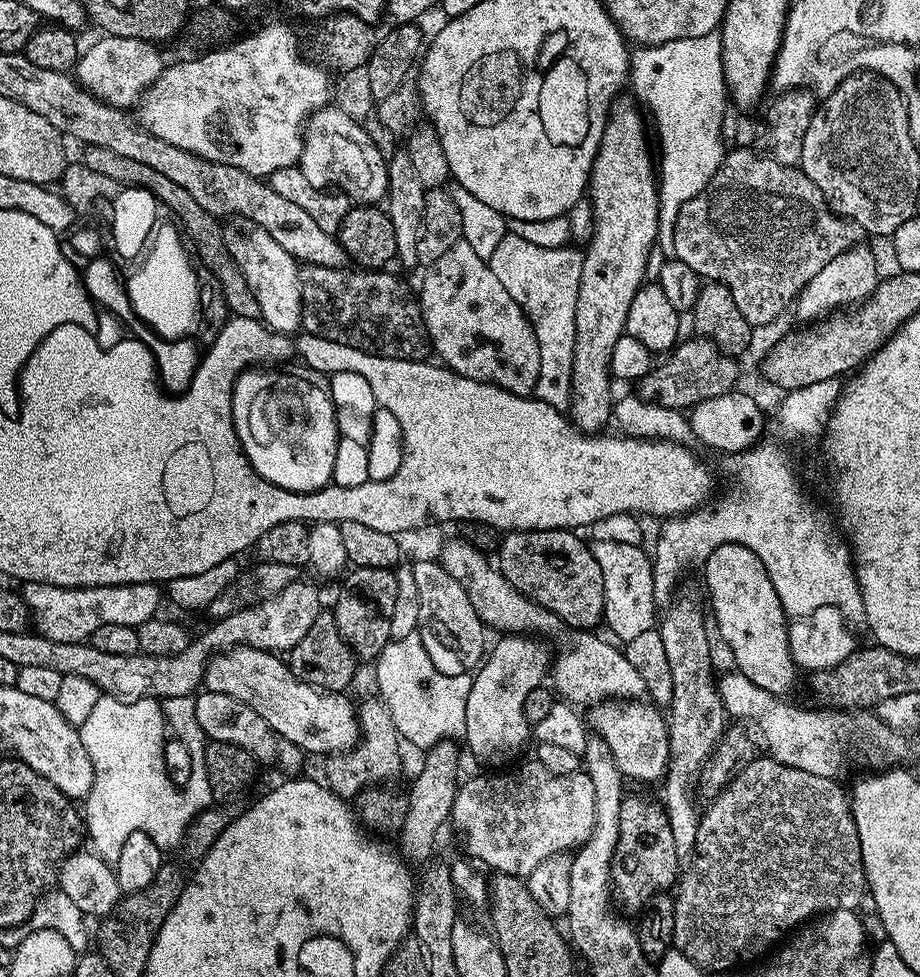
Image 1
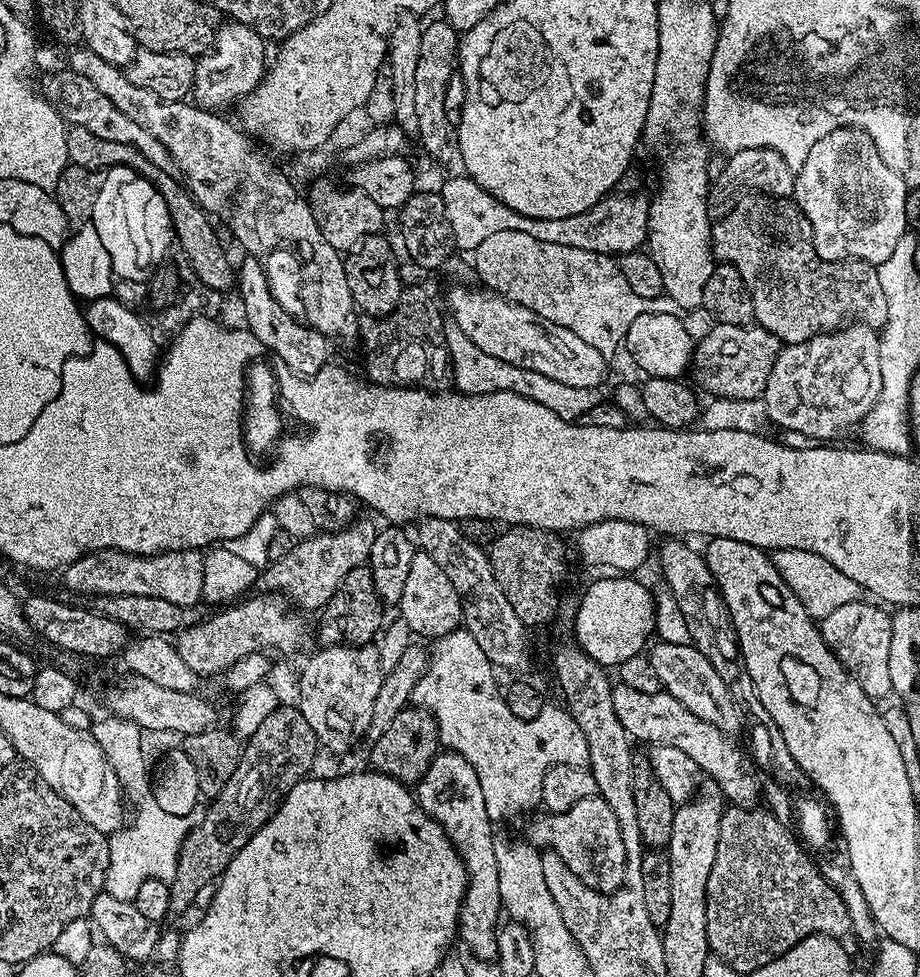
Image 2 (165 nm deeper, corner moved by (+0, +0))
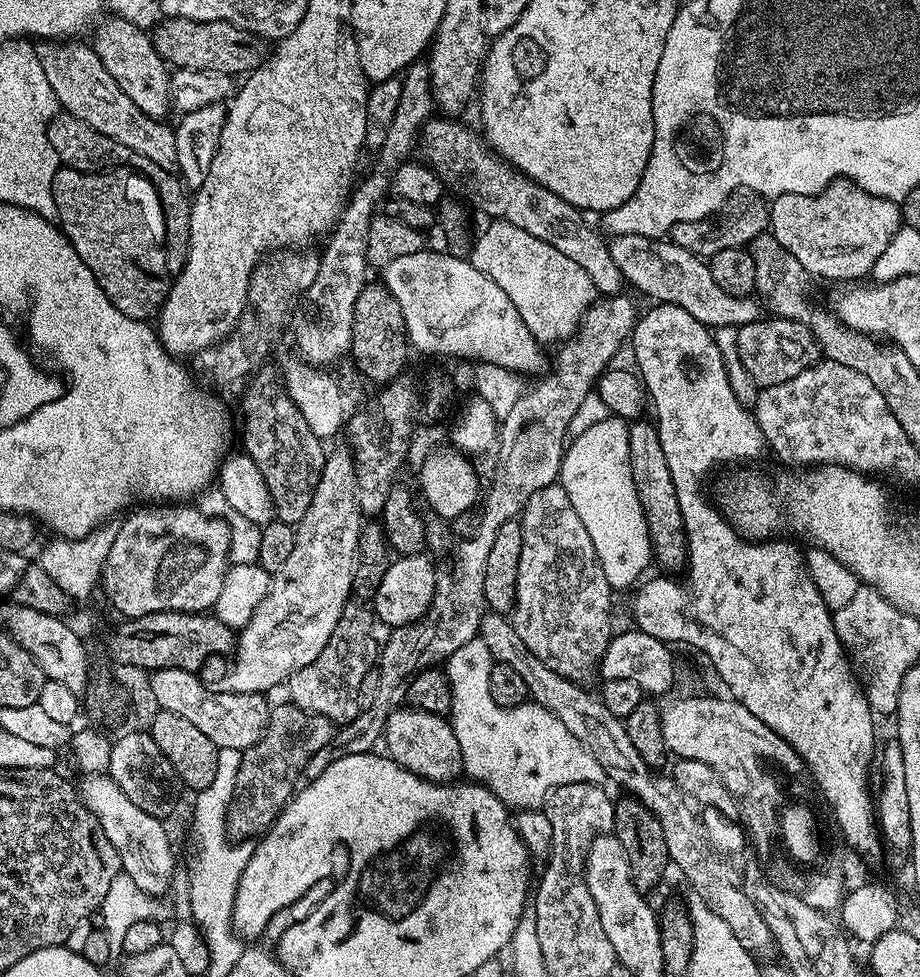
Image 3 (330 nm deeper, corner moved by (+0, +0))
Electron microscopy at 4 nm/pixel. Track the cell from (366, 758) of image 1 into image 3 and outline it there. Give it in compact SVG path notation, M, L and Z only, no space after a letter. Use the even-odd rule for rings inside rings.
M349 603L345 608L338 626L334 626L334 634L330 642L326 642L326 650L310 662L310 666L302 666L286 681L287 699L297 704L302 710L313 716L325 716L337 726L349 724L361 712L358 706L358 690L362 678L374 668L378 660L378 640L372 627L377 627L378 621L371 607Z

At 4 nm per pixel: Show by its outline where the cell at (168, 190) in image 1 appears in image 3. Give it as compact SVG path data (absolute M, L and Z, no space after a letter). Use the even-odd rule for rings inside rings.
M61 111L48 124L48 137L50 146L54 146L54 154L59 158L65 168L84 172L98 172L101 170L119 169L127 166L135 170L140 176L148 179L157 190L164 211L164 239L162 248L168 251L169 273L175 274L184 269L188 247L190 246L190 214L192 213L192 200L189 189L184 181L172 168L158 166L158 162L150 162L146 154L138 154L138 150L130 150L130 146L122 146L114 138L106 138L106 134L98 134L94 126L82 122L77 116Z

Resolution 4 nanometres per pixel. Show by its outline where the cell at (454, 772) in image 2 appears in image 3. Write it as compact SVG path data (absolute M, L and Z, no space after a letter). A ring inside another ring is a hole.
M411 706L395 708L384 723L382 744L387 755L394 762L401 764L423 780L437 782L452 782L456 775L464 772L464 759L462 750L458 746L458 738L454 734L451 723L444 716L433 712L423 712Z

